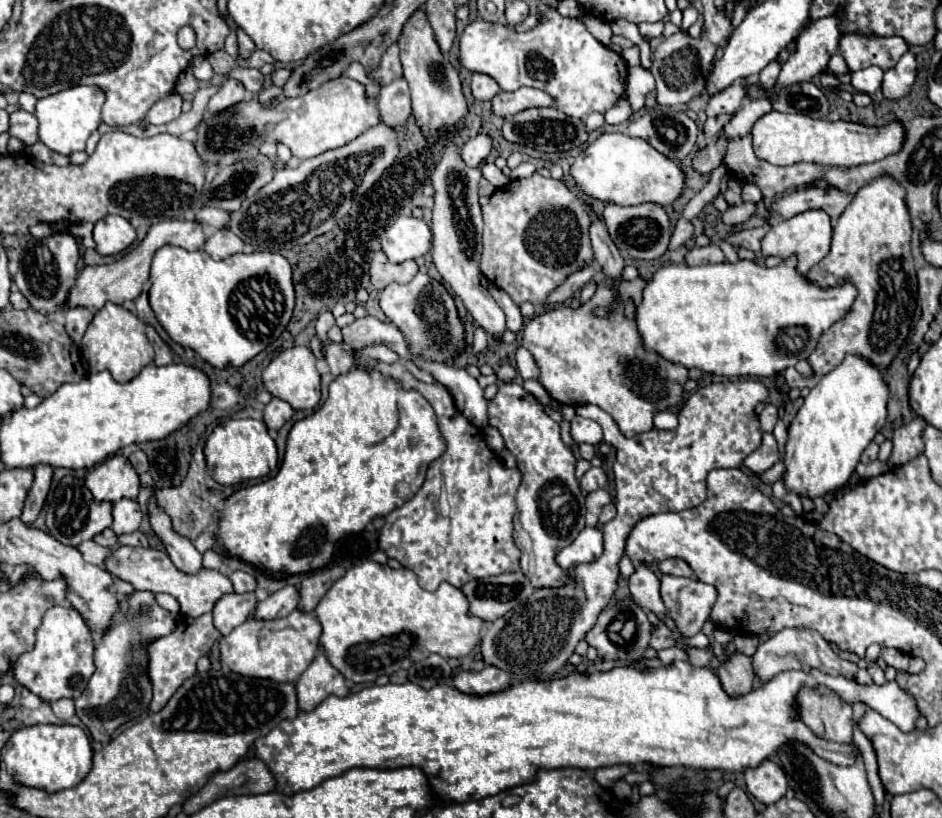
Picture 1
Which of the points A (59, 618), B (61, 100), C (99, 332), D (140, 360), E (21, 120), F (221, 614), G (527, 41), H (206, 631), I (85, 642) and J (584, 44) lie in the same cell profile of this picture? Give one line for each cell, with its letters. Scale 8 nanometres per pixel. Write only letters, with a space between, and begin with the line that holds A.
A I
B
C D
E
F
G J
H

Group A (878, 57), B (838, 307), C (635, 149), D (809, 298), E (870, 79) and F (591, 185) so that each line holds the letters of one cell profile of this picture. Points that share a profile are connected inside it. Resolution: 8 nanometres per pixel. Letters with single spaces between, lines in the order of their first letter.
A
B D
C F
E

